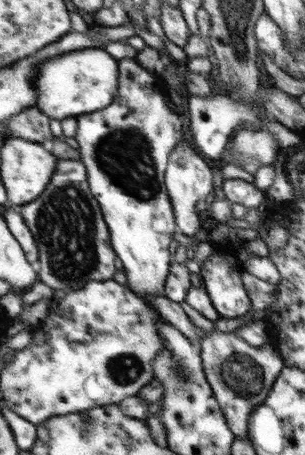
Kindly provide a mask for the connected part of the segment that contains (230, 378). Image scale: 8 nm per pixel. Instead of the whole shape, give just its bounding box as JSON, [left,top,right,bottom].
[197,331,283,438]

